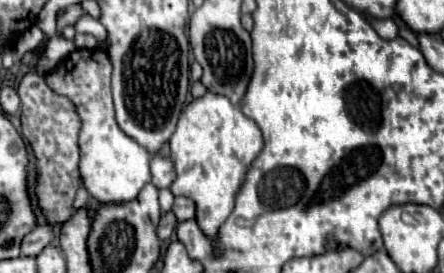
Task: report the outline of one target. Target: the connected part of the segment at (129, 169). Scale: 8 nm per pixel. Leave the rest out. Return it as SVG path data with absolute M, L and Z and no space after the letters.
M75 49L61 61L51 73L43 75L47 85L57 93L67 97L81 119L79 151L81 163L79 173L85 189L99 203L123 203L135 199L145 183L151 181L149 173L149 153L139 147L131 137L127 137L117 121L111 99L111 61L103 49Z

